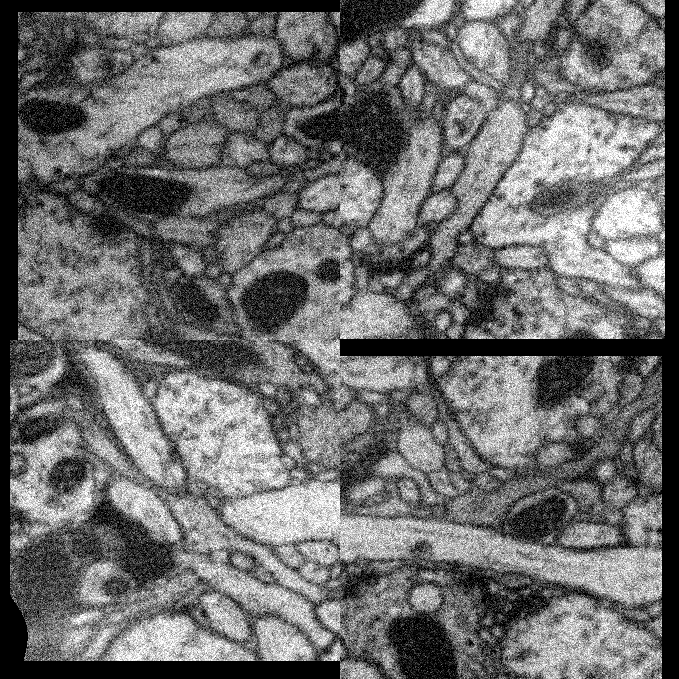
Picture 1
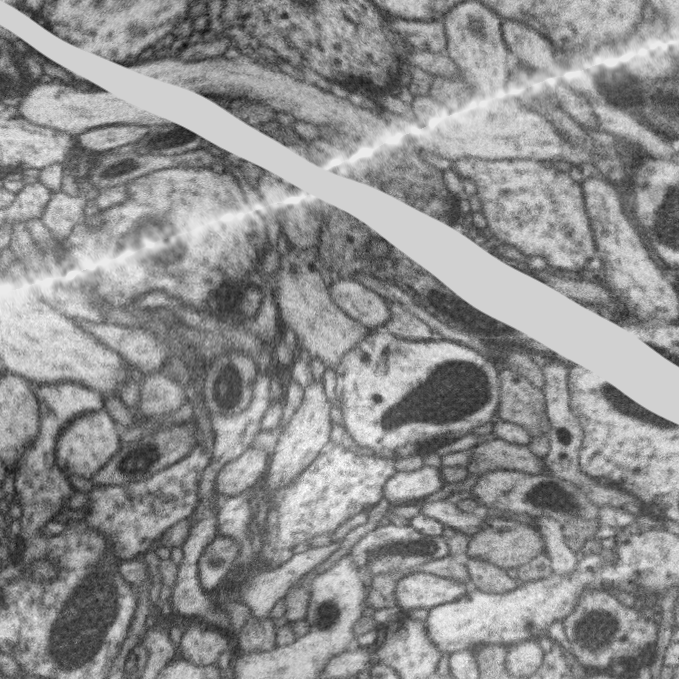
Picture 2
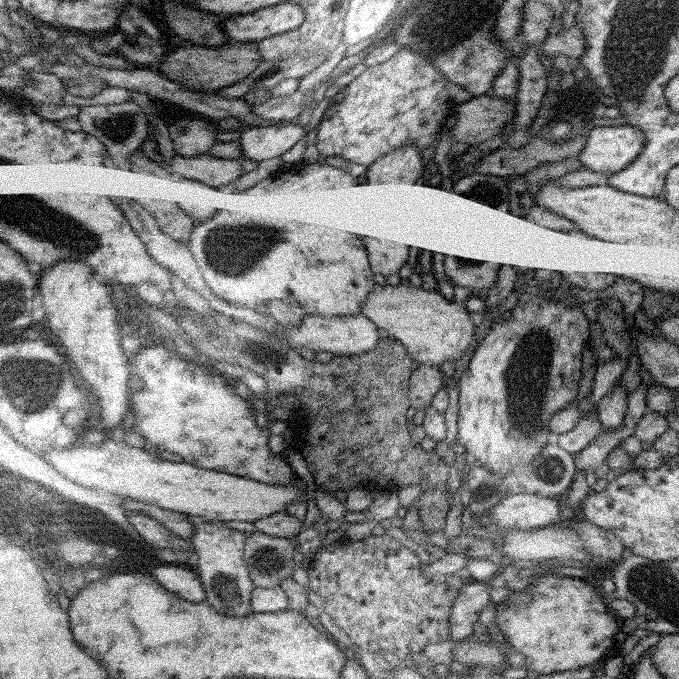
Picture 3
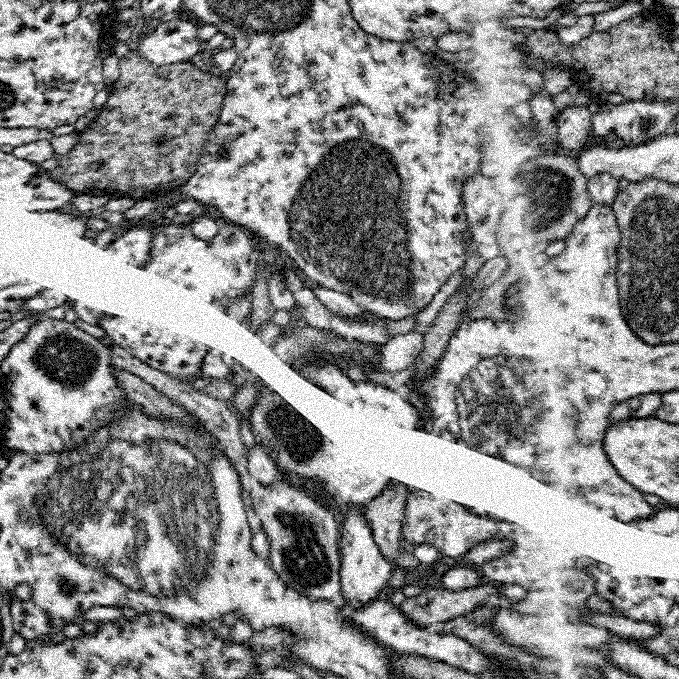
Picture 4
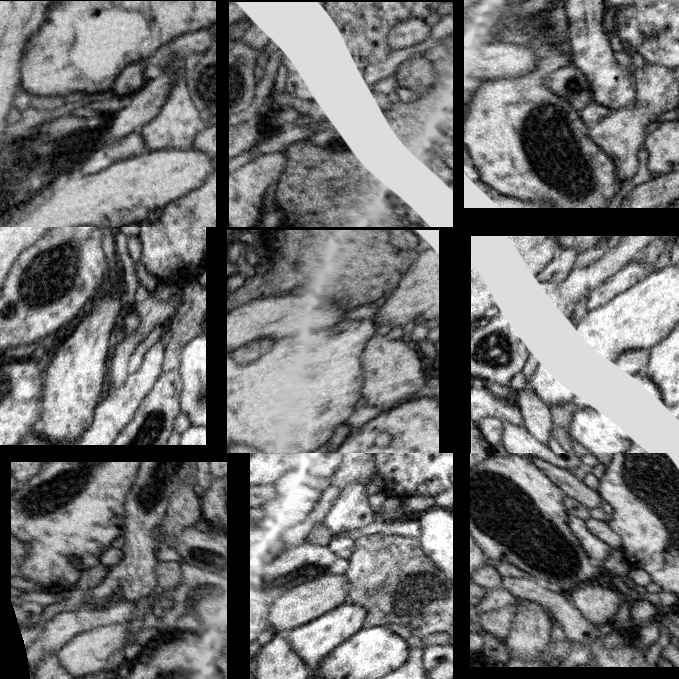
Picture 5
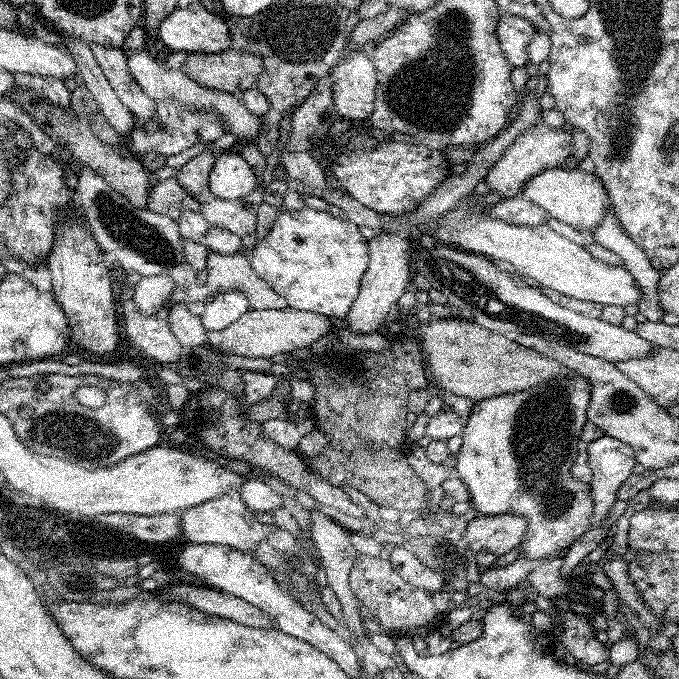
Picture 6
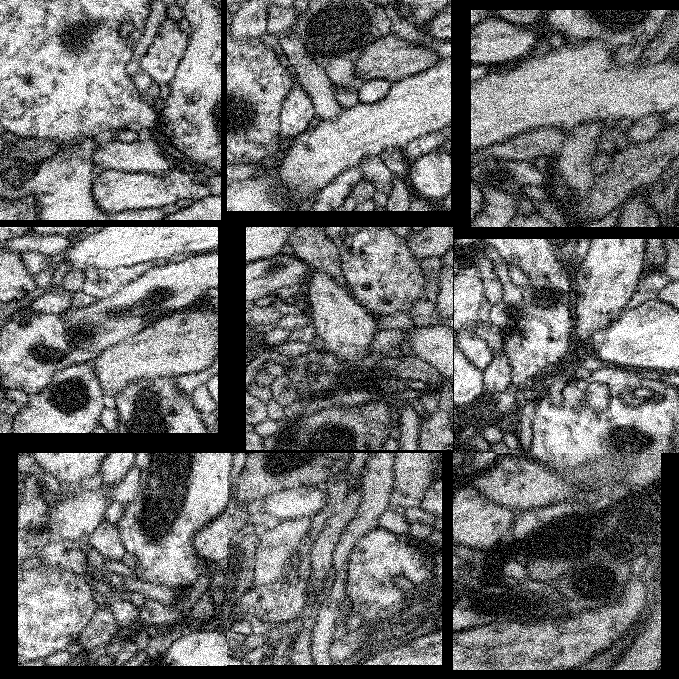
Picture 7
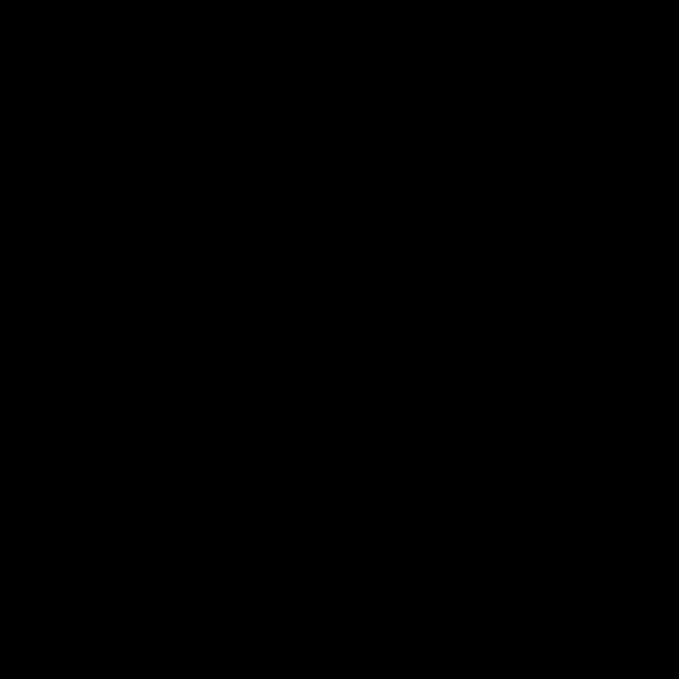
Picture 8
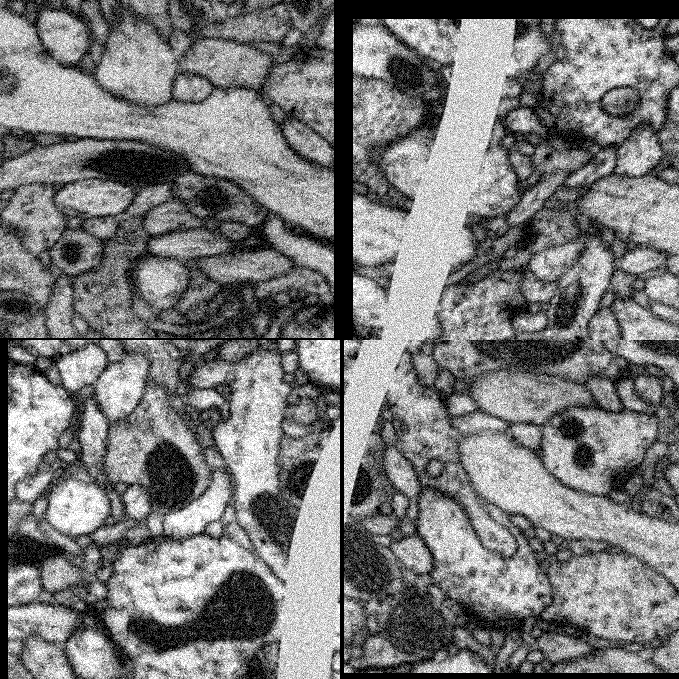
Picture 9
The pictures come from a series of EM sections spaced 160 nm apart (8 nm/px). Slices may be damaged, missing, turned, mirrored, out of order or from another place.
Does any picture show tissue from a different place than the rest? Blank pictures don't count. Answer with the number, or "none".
4

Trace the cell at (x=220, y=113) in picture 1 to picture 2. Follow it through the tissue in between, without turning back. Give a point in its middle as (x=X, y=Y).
(x=485, y=576)

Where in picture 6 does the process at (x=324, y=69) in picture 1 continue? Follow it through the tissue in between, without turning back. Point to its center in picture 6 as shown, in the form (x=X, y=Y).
(x=193, y=28)

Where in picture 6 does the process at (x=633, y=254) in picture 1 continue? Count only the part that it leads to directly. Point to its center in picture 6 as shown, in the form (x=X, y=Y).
(x=651, y=47)

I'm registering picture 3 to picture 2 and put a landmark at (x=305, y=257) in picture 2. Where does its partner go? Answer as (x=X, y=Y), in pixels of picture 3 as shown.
(x=424, y=352)

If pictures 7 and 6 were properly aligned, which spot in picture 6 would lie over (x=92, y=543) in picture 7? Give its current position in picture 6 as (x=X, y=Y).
(x=621, y=522)

